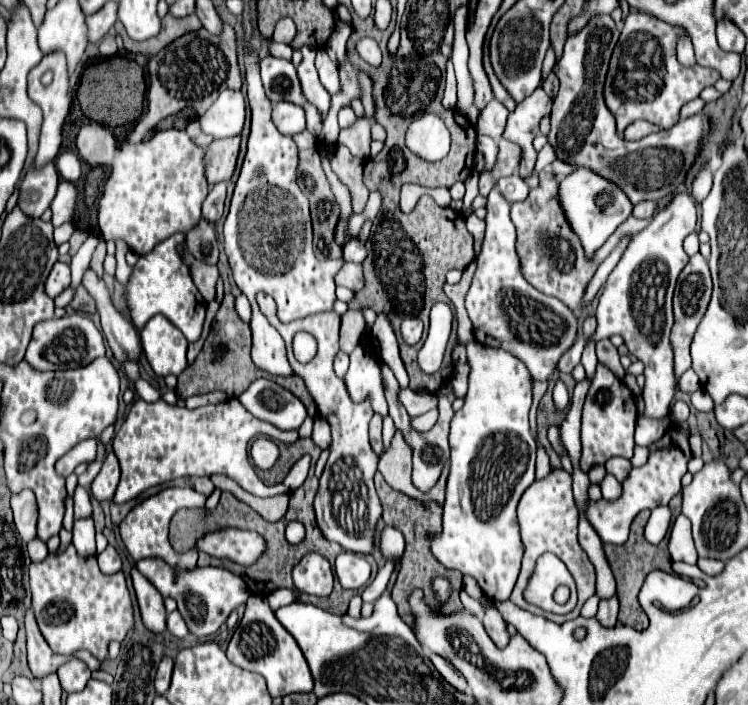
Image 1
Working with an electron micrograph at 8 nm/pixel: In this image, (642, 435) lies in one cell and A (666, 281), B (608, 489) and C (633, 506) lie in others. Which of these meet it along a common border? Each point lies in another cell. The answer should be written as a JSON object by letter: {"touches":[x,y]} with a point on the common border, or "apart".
{"A":{"touches":[652,418]},"B":"apart","C":{"touches":[660,438]}}

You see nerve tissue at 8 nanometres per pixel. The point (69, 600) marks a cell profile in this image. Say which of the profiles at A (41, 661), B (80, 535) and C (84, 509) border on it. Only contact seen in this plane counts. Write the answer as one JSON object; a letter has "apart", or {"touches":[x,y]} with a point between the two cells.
{"A":{"touches":[45,638]},"B":{"touches":[81,555]},"C":"apart"}

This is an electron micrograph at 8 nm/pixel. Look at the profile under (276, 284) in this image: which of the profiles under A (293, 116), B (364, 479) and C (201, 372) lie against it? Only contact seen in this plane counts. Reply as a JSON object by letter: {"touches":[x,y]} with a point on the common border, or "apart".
{"A":{"touches":[275,125]},"B":{"touches":[282,321]},"C":{"touches":[250,354]}}

